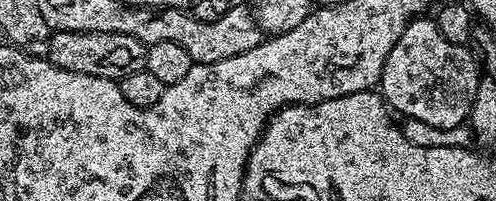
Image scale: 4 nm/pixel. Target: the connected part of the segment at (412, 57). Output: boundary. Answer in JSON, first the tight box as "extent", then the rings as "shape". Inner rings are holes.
{"extent":[378,17,479,131],"shape":[[[421,17],[406,25],[402,37],[390,49],[378,91],[397,116],[405,115],[436,131],[452,131],[469,122],[479,80],[475,54],[465,44],[446,41],[431,18]]]}

